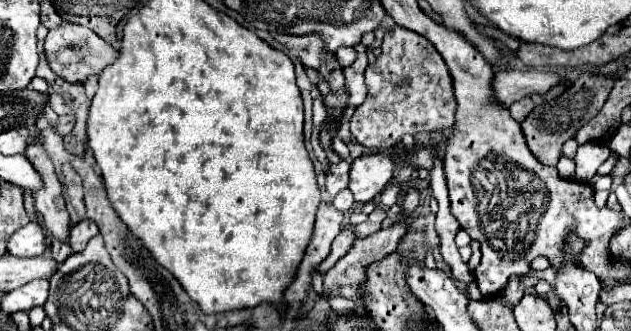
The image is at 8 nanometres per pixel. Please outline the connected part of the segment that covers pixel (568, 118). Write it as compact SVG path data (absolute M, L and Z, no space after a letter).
M583 73L583 75L579 75L579 79L575 83L571 83L567 87L567 91L561 97L545 103L545 105L537 105L533 109L533 113L529 113L529 117L525 117L525 121L521 123L521 131L525 135L529 151L543 165L557 165L563 143L573 139L577 135L577 129L581 129L581 125L589 123L601 111L609 91L613 89L613 83L615 83L613 77Z

